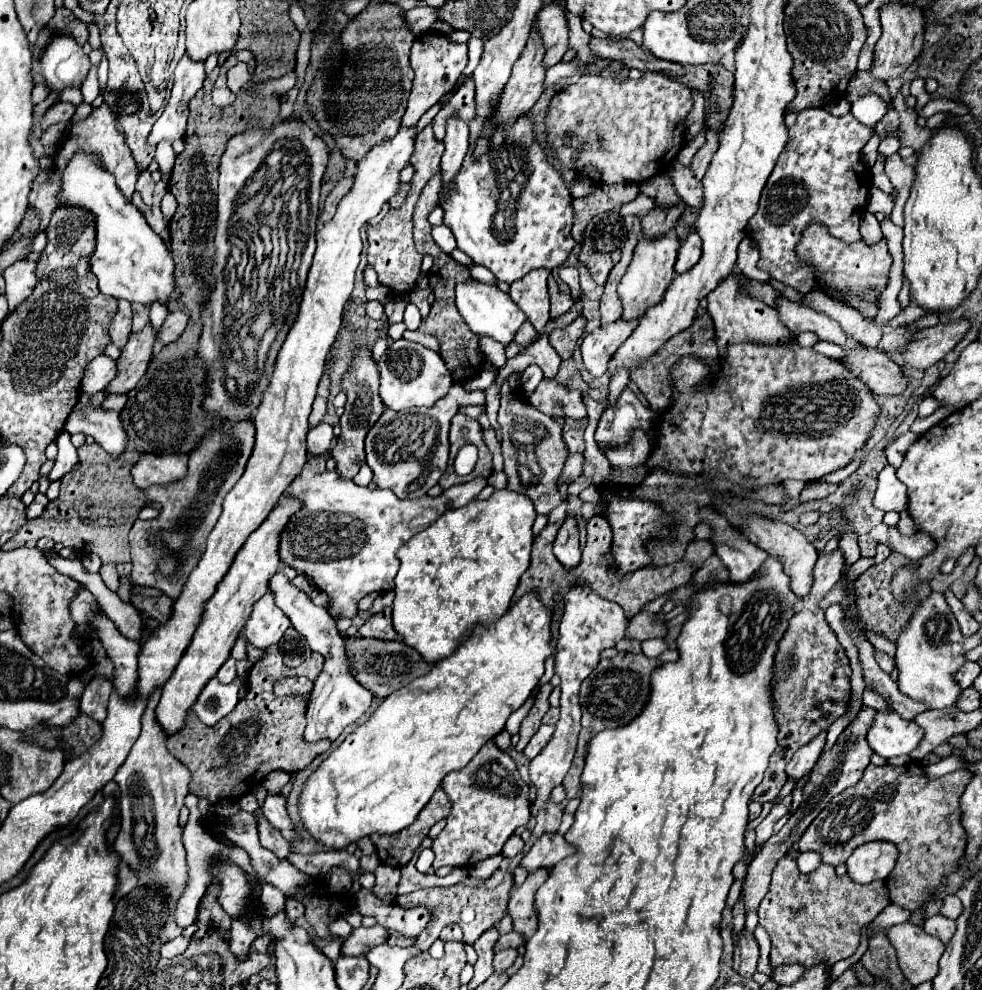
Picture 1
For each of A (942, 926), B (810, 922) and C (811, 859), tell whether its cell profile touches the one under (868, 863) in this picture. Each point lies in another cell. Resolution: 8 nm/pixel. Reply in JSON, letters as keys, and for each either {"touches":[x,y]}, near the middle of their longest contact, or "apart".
{"A":"apart","B":{"touches":[863,883]},"C":"apart"}

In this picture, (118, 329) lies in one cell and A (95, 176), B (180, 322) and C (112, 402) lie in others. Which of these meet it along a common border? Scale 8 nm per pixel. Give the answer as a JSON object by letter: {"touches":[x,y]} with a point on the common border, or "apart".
{"A":{"touches":[125,299]},"B":"apart","C":"apart"}

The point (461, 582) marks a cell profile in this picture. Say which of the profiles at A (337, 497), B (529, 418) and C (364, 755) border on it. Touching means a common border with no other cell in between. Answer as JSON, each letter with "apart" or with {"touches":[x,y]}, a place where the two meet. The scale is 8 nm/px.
{"A":{"touches":[420,531]},"B":{"touches":[525,495]},"C":{"touches":[470,634]}}

